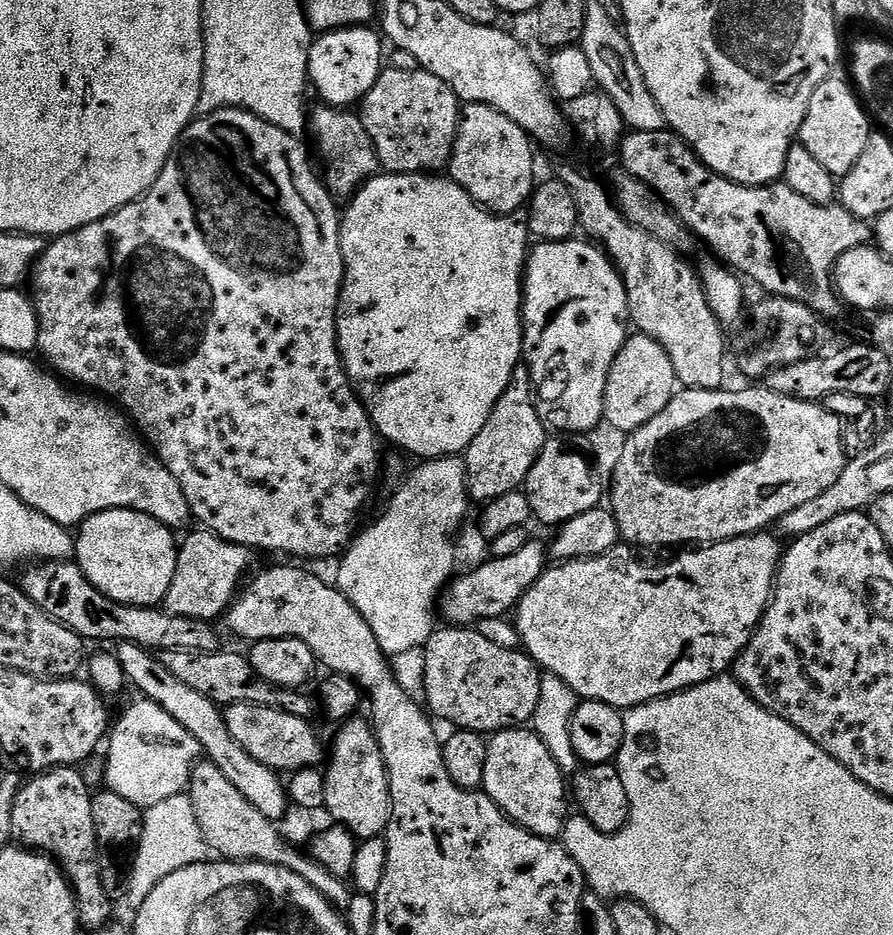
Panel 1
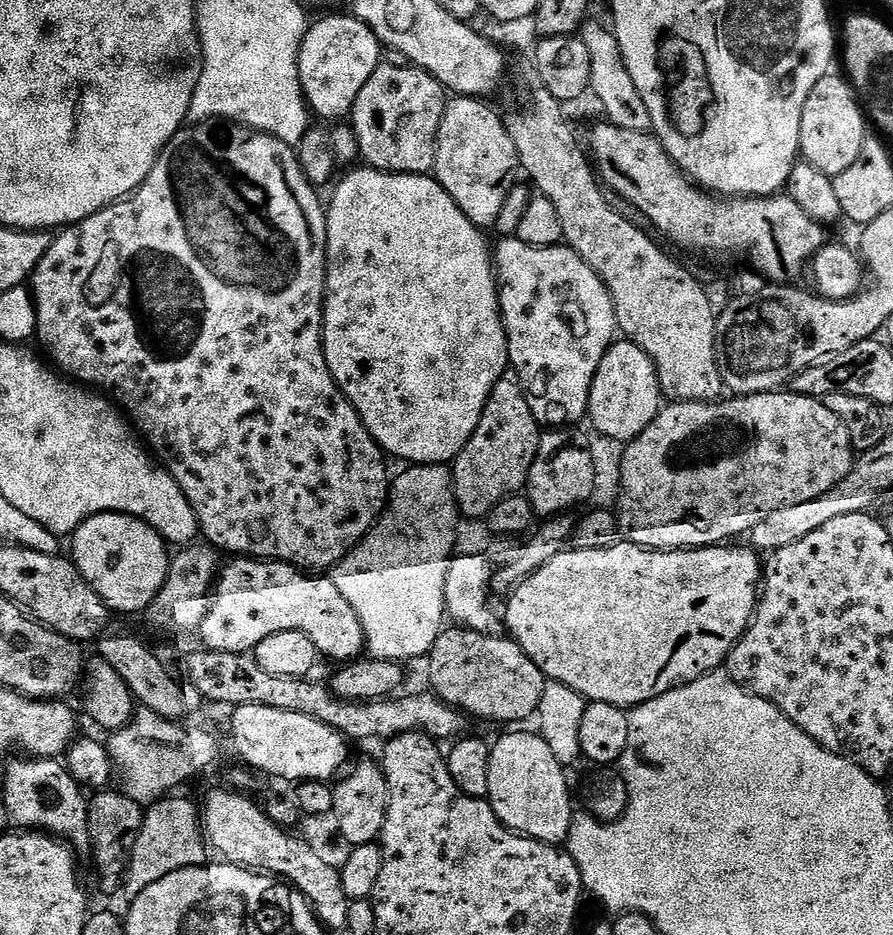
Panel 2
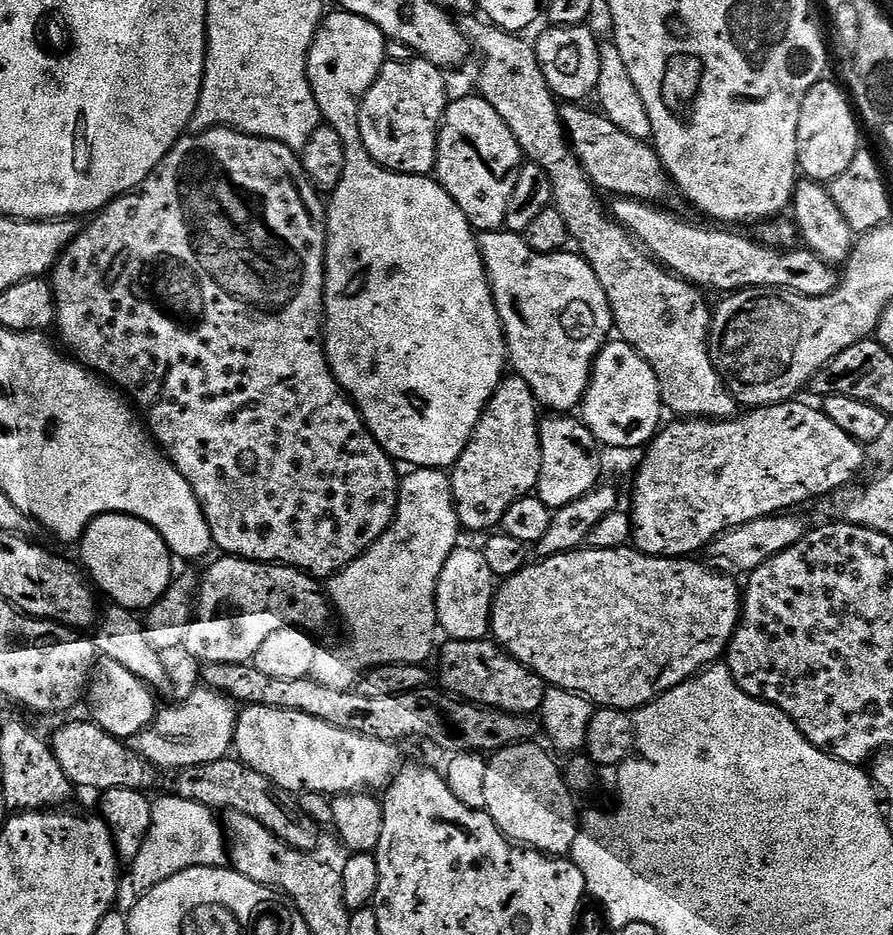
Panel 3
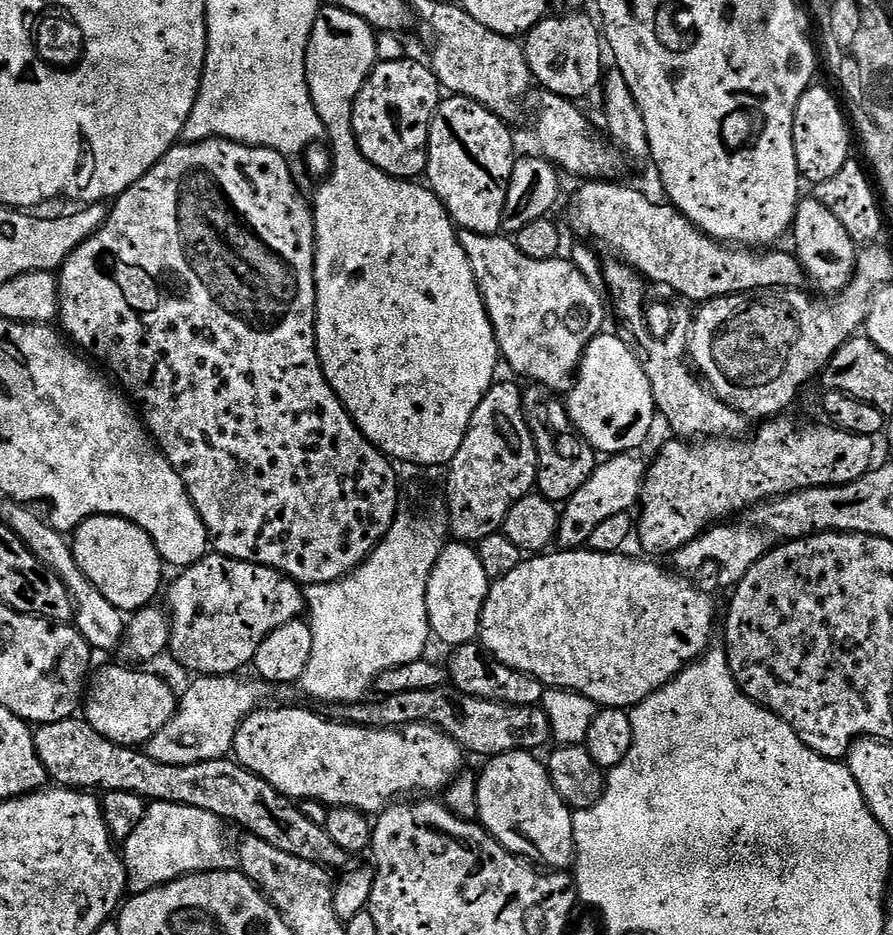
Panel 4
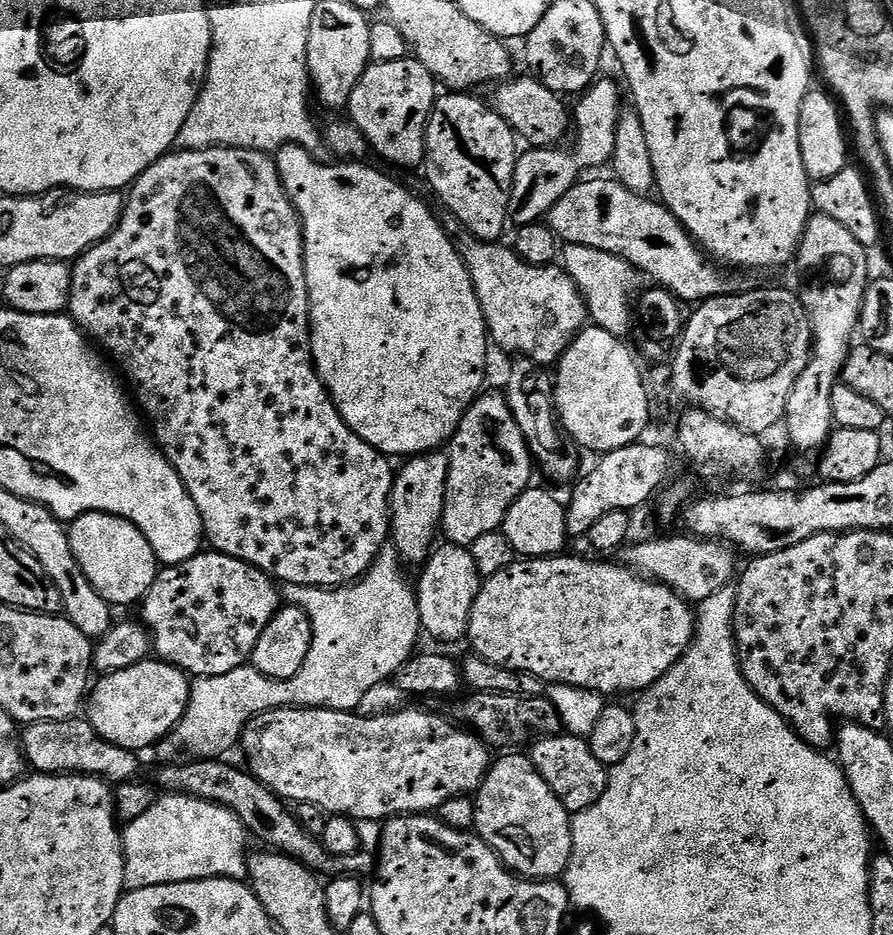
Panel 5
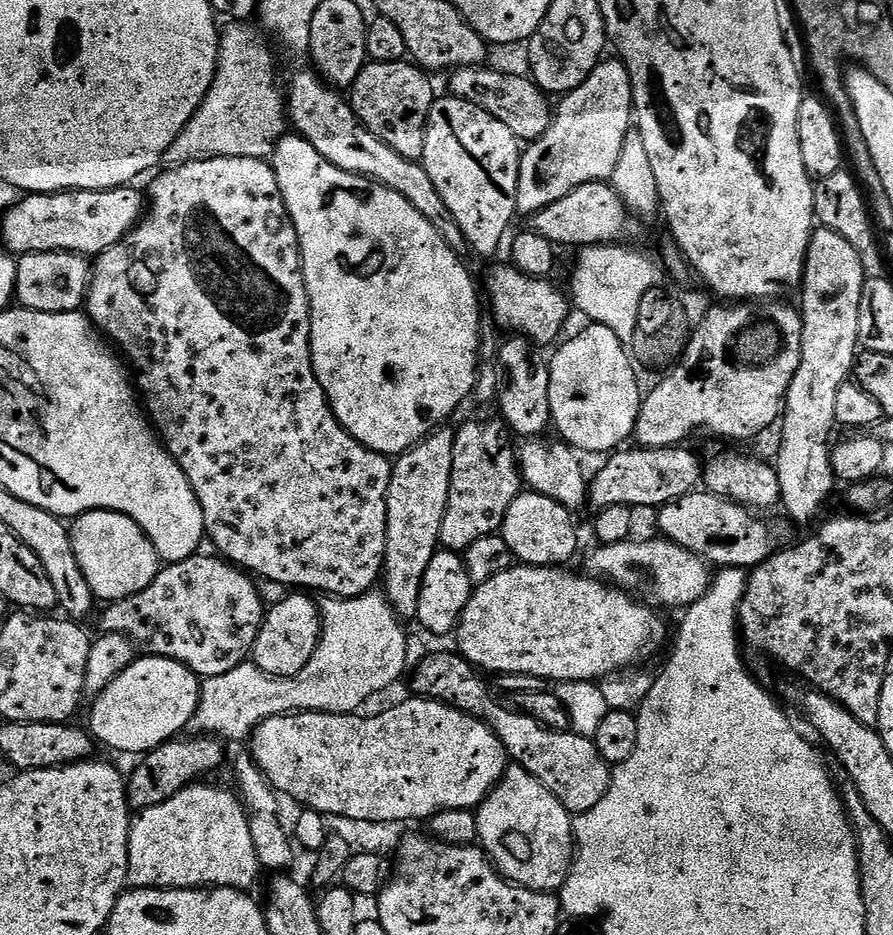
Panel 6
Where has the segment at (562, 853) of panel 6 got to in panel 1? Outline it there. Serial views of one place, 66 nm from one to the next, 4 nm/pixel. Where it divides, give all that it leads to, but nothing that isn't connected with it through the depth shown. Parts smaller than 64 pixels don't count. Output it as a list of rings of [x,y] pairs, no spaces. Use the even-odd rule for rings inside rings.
[[[527,727],[506,728],[488,740],[482,790],[514,823],[521,824],[536,836],[556,838],[563,833],[564,822],[570,815],[566,776],[542,738]]]

